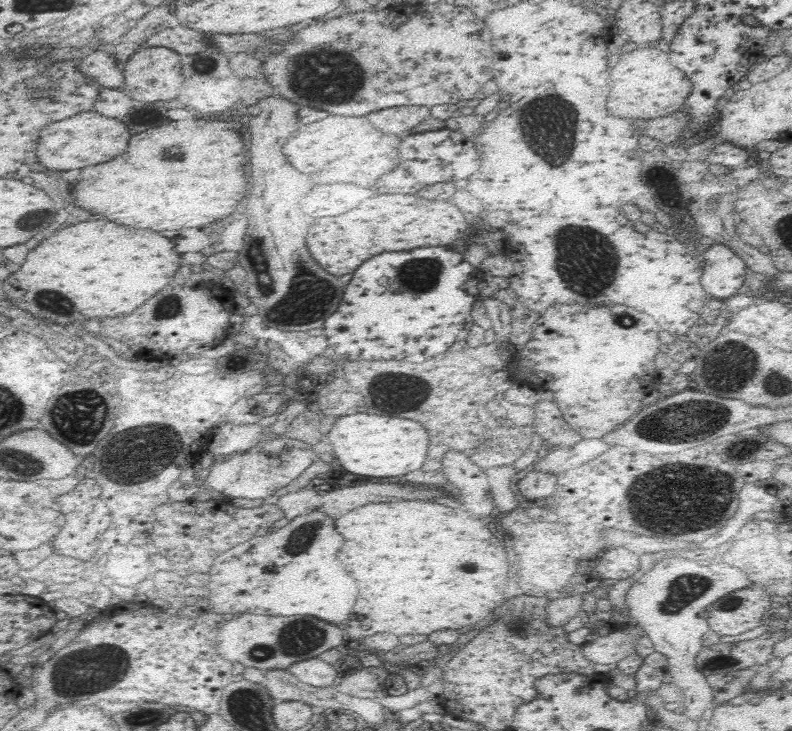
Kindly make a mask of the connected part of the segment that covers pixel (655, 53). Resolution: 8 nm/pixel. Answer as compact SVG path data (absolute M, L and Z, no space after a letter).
M664 45L632 50L620 58L618 70L626 70L622 82L608 96L608 110L616 116L628 118L658 118L680 111L684 100L691 94L691 81L671 63Z

